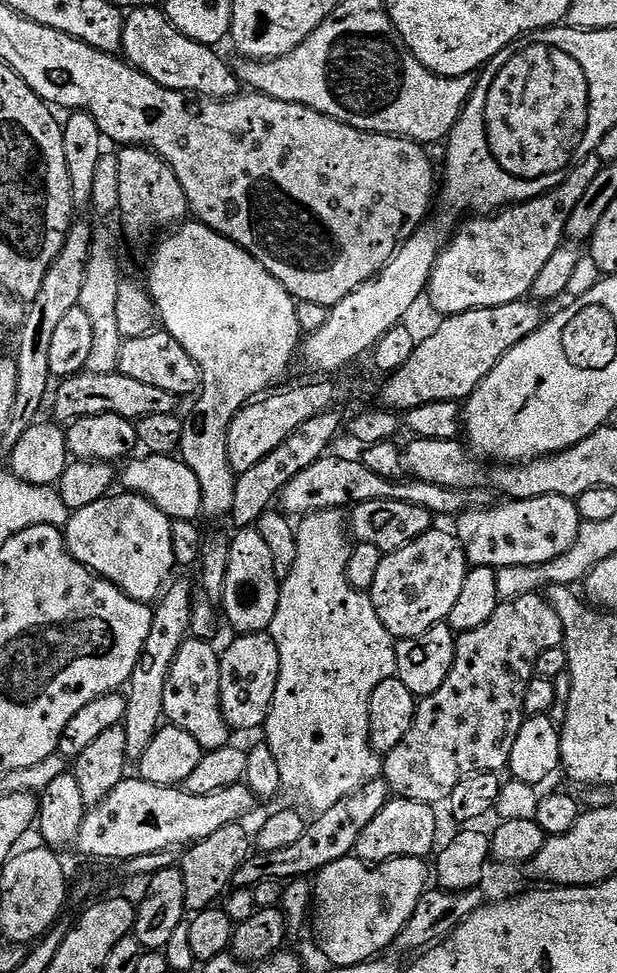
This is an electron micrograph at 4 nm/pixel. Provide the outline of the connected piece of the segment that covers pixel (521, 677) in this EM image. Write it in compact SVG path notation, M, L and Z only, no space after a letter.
M540 594L519 596L516 600L502 602L498 606L498 610L494 610L494 618L490 618L490 622L486 622L486 626L480 626L478 630L474 630L473 632L459 633L456 638L454 666L450 670L446 682L438 688L434 695L425 696L419 701L416 709L416 718L413 720L412 728L406 734L406 738L402 738L402 742L398 742L398 746L391 748L383 757L382 780L383 783L388 783L388 788L392 791L391 795L401 800L440 806L452 797L454 790L462 781L468 780L472 776L487 776L489 774L503 773L508 767L510 750L514 750L514 738L518 738L518 732L522 730L526 719L524 703L526 702L526 694L528 693L530 682L536 676L535 664L538 662L538 658L546 653L546 650L554 650L555 648L561 647L563 643L564 627L562 626L562 622L558 618L558 614L554 614L554 610L549 606L548 601Z

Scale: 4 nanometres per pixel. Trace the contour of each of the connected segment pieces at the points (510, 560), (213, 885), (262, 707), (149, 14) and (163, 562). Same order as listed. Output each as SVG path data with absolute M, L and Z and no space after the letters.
M539 496L533 500L516 500L512 504L477 510L467 517L462 531L462 543L469 565L478 568L506 566L536 567L551 564L566 555L582 535L580 512L575 499L567 496Z
M237 822L222 826L214 830L210 838L196 841L185 851L188 853L183 853L182 871L186 882L184 907L189 913L195 914L204 911L205 908L213 907L219 901L216 899L220 895L223 897L229 891L228 883L236 880L236 871L243 864L249 863L251 856L248 855L251 854L252 848L254 852L254 840L253 837L252 840L248 837L248 832L242 825L243 823Z
M240 634L236 641L229 646L220 656L220 705L224 711L224 720L229 729L240 732L248 732L251 728L265 727L268 712L272 709L274 690L278 686L280 677L280 659L278 658L278 646L268 634Z
M159 7L134 8L124 18L123 55L132 67L164 88L195 94L200 98L232 98L237 95L236 80L228 64L220 60L215 47L186 38L169 22Z
M109 494L98 502L90 502L90 506L82 506L71 513L68 525L63 529L68 552L79 564L122 589L131 600L155 601L165 591L172 568L177 567L172 545L172 521L135 494L116 495Z

